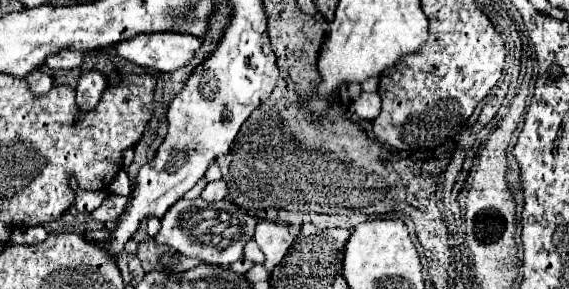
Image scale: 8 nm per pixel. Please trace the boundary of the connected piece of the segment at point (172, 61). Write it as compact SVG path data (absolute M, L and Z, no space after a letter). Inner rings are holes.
M147 34L135 36L135 40L125 40L123 44L117 44L115 50L137 66L173 72L187 66L201 44L199 38L189 34Z

